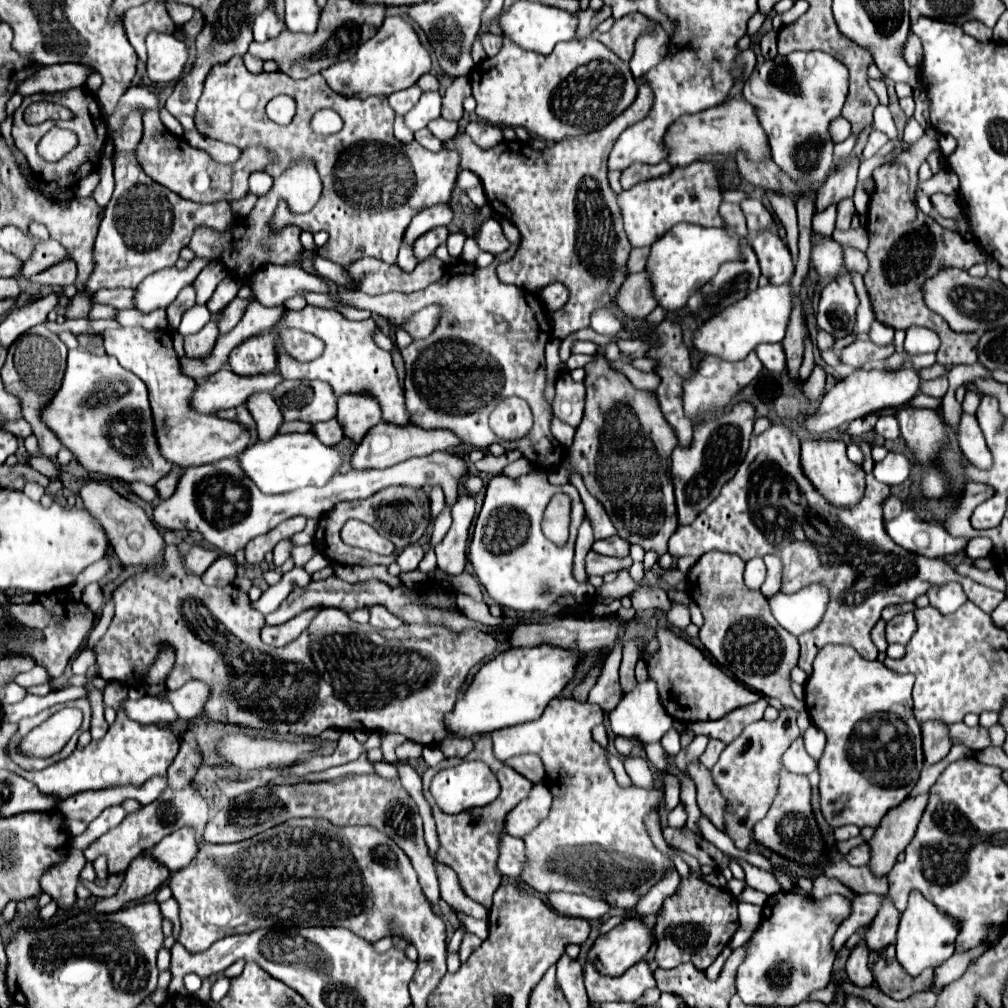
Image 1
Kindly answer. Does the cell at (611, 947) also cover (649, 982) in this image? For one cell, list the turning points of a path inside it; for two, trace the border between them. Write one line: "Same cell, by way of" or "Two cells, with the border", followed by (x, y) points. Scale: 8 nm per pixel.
Two cells, with the border (587, 963), (590, 963), (604, 976), (618, 977), (627, 972), (628, 968), (635, 966), (640, 960), (644, 959)

